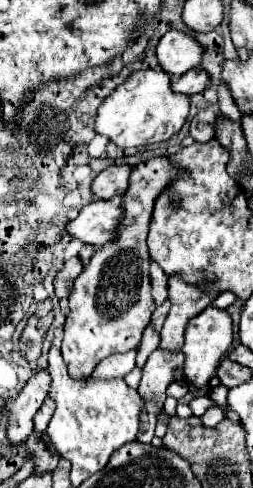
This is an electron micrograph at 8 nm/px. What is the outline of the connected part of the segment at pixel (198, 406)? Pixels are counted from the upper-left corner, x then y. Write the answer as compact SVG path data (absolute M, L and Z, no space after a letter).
M201 396L201 398L193 398L191 402L189 402L189 406L193 408L193 414L195 416L203 416L203 412L209 408L209 406L213 406L215 402L209 398L209 396Z

